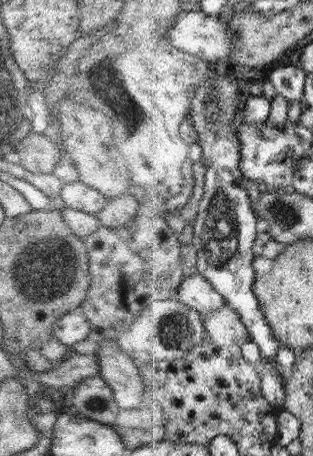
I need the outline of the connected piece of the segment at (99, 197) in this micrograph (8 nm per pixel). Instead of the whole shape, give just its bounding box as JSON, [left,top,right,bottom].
[60,180,108,215]

